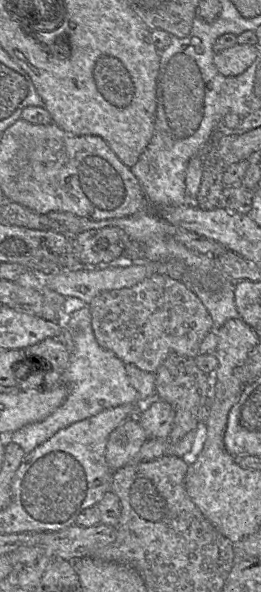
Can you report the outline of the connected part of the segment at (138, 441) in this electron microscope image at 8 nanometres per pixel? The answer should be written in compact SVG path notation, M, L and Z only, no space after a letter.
M129 418L116 427L108 437L105 459L112 471L134 461L148 439L137 418Z

